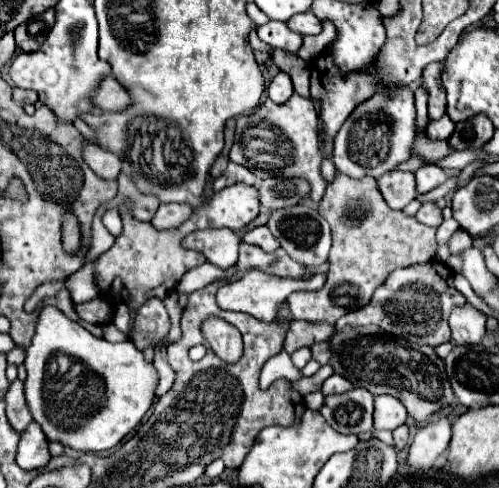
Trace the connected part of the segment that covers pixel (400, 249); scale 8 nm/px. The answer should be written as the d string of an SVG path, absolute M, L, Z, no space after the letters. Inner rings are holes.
M336 173L318 205L318 211L332 231L332 249L328 257L330 269L322 289L296 291L288 297L294 319L326 321L334 325L348 311L364 307L376 287L380 287L394 269L426 263L436 253L436 229L418 223L414 217L404 215L404 211L390 209L374 177L352 179Z

